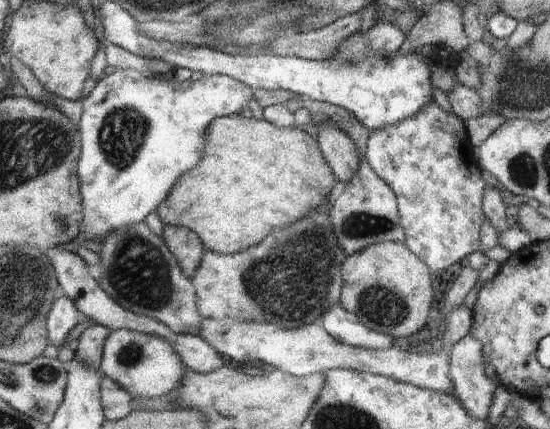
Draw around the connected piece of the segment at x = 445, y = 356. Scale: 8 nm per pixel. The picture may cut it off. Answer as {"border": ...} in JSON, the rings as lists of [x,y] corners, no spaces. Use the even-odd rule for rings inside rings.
{"border":[[[461,304],[455,310],[444,314],[443,318],[446,321],[446,330],[442,338],[443,346],[440,351],[435,352],[415,353],[395,347],[385,350],[354,347],[335,340],[325,332],[321,324],[309,324],[309,326],[299,328],[281,328],[275,324],[246,321],[228,326],[213,318],[203,318],[199,336],[209,346],[213,346],[213,350],[217,350],[217,354],[224,360],[240,362],[242,368],[249,366],[253,360],[259,360],[298,377],[323,373],[327,369],[341,368],[387,376],[397,382],[407,382],[407,384],[413,384],[413,386],[419,386],[425,390],[447,392],[452,385],[452,380],[449,378],[451,348],[455,342],[459,342],[470,333],[472,311],[465,308],[465,304]]]}

